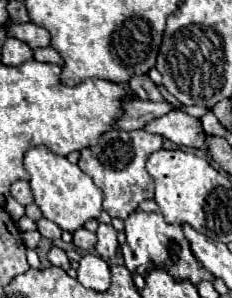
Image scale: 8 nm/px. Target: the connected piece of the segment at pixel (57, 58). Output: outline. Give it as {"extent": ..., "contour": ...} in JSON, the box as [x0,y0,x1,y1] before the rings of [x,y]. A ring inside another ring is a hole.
{"extent":[35,46,63,64],"contour":[[[51,46],[37,48],[35,50],[35,60],[39,60],[39,62],[53,62],[53,64],[61,64],[63,62],[61,54],[55,48],[51,48]]]}

